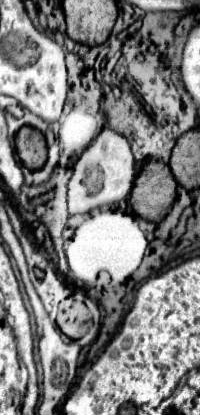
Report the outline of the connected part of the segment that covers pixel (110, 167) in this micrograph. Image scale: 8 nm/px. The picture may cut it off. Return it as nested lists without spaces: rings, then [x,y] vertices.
[[[104,128],[100,136],[86,148],[80,160],[74,164],[74,174],[68,184],[68,210],[70,214],[84,214],[98,206],[114,204],[130,196],[136,180],[136,160],[130,150],[130,144],[118,132]]]

